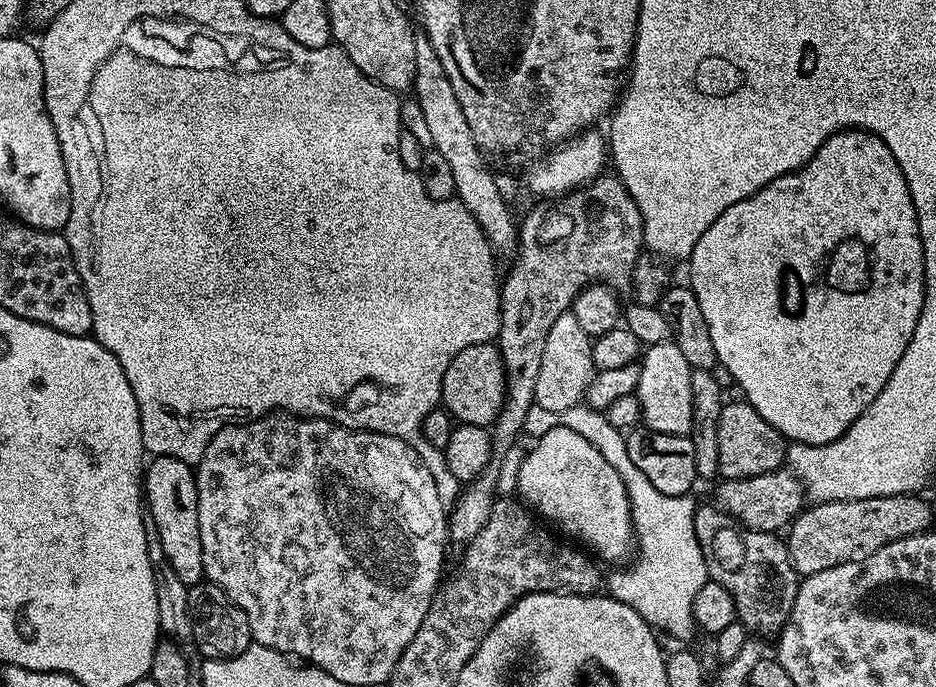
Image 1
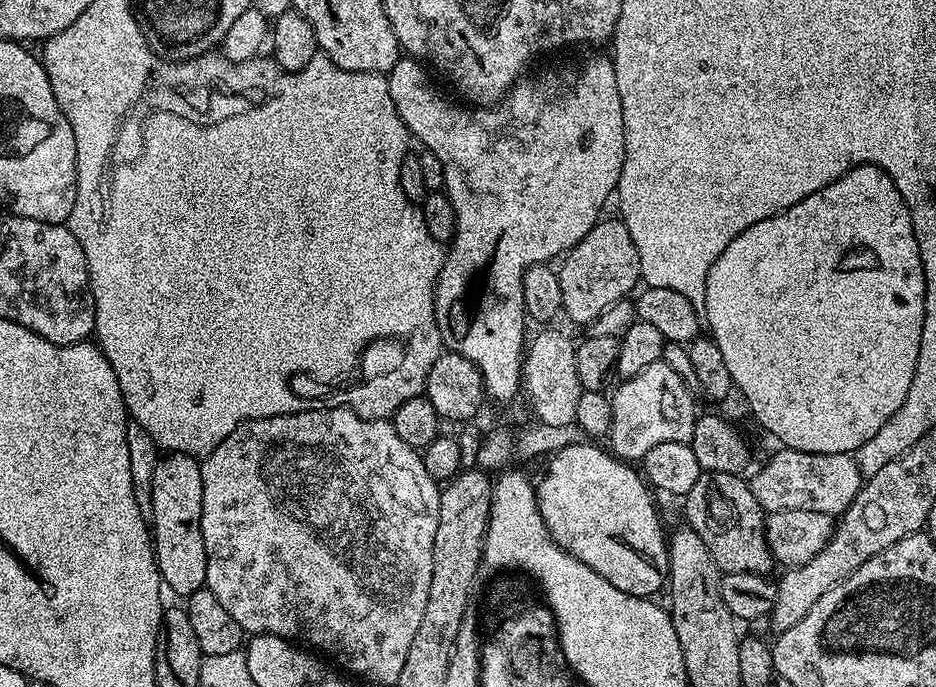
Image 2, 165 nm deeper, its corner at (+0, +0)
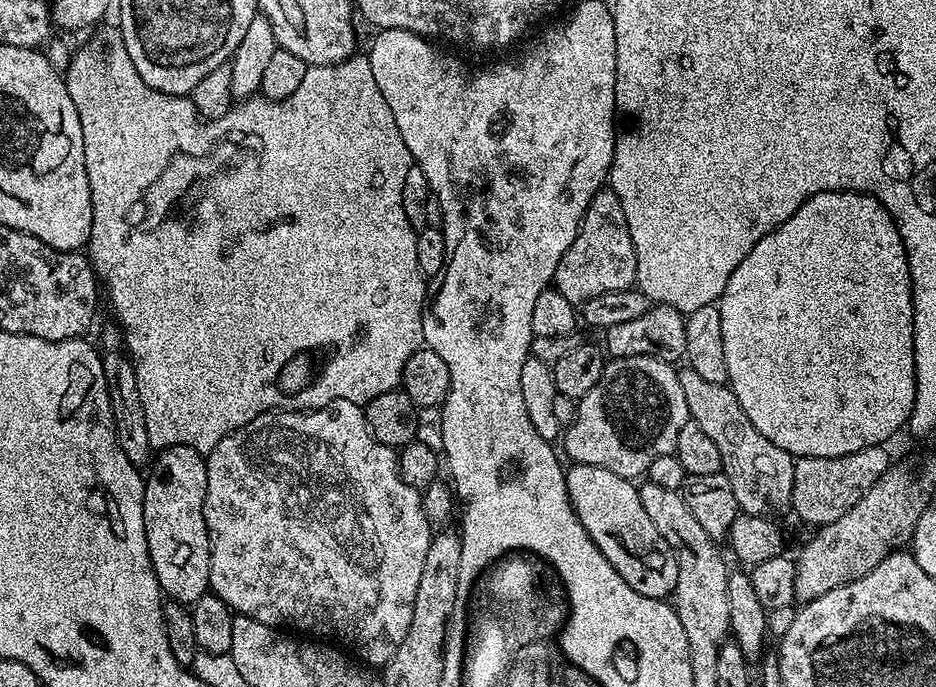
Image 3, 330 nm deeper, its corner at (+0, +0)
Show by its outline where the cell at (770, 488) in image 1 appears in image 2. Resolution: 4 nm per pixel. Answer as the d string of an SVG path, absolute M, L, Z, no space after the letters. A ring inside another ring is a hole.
M781 447L760 469L750 483L765 513L778 510L818 510L836 518L854 502L860 492L860 467L849 454L814 454Z

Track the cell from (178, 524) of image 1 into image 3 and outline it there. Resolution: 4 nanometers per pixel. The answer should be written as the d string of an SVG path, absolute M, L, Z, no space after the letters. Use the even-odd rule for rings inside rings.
M170 446L159 449L155 453L144 481L144 521L146 522L146 542L150 550L152 569L160 583L161 593L169 601L185 606L195 604L196 600L205 596L210 588L208 582L210 578L210 542L204 517L207 469L205 457L190 446Z

